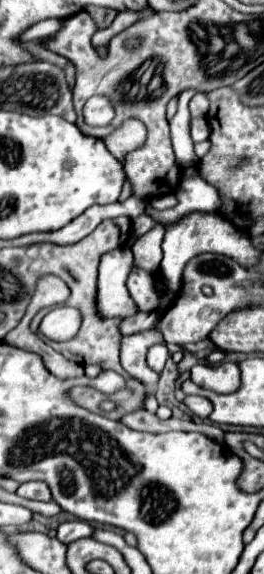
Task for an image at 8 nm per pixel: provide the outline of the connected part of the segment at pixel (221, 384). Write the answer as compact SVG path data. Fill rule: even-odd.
M223 362L219 366L198 364L193 366L190 372L191 380L197 386L213 390L213 392L229 394L229 392L235 392L241 386L239 384L241 370L235 362Z

